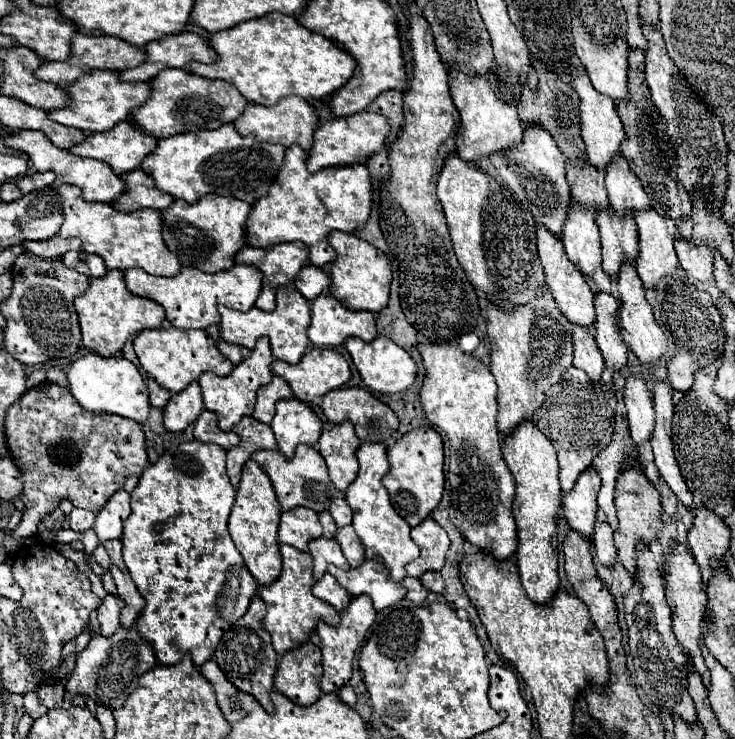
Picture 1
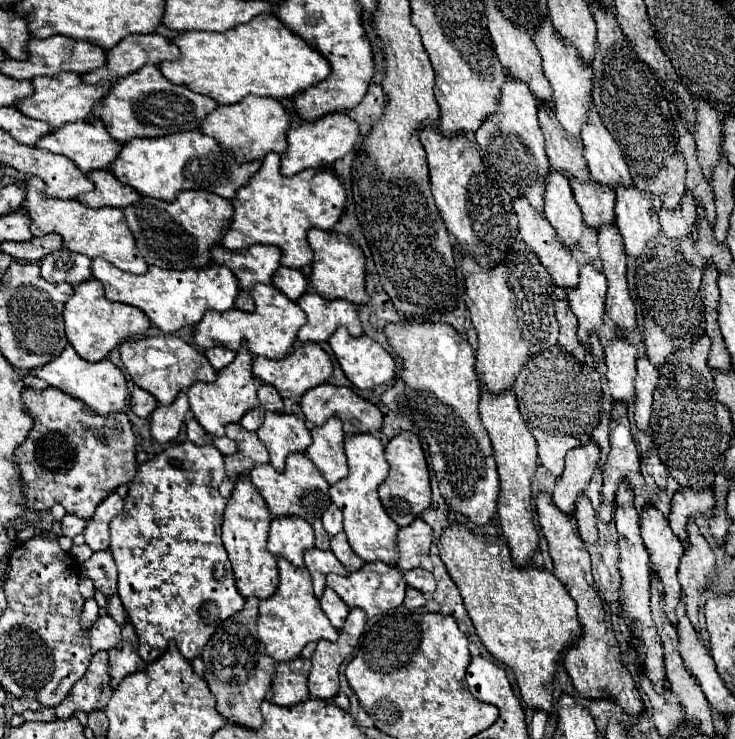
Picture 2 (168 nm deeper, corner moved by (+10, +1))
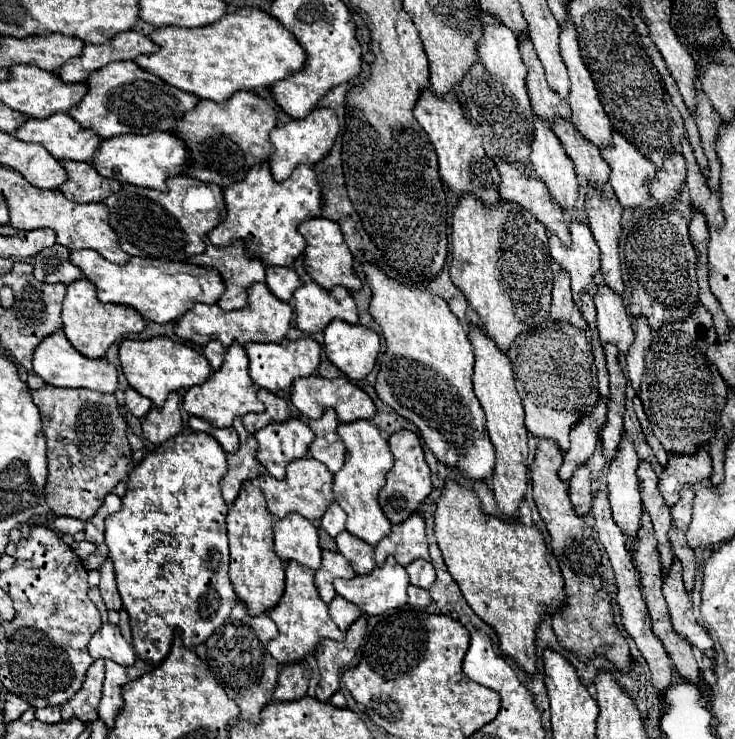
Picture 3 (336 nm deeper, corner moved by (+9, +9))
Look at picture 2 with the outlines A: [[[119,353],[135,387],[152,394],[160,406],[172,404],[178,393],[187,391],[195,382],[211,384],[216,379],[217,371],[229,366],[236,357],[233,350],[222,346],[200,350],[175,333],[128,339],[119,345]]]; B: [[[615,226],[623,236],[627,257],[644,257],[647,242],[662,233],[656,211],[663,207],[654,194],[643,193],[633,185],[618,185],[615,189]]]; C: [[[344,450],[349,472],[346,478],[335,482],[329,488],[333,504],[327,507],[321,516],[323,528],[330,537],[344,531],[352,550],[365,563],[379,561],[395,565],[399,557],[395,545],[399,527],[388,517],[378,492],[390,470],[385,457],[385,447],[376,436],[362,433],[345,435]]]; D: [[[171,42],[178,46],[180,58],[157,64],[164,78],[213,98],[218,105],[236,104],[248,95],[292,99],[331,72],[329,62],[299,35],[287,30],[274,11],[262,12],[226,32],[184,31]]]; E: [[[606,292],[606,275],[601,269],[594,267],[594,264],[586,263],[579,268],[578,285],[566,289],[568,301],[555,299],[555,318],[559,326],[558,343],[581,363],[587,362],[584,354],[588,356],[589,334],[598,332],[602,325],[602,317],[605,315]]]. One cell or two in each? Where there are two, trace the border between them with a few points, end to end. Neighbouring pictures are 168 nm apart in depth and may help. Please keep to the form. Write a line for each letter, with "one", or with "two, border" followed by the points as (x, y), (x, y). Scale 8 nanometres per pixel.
A: two, border (202, 350), (201, 352), (206, 360), (217, 370)
B: one
C: two, border (333, 502), (341, 511), (343, 530)
D: one
E: two, border (567, 301), (576, 319), (577, 338), (587, 350)

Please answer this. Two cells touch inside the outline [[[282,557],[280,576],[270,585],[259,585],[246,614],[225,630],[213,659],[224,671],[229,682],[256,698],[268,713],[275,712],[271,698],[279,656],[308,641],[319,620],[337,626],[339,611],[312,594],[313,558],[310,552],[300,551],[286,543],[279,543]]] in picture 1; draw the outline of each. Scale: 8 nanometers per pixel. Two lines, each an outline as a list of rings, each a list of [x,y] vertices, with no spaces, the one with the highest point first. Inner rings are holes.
[[[279,543],[282,557],[282,569],[280,576],[270,585],[259,585],[257,596],[266,604],[266,615],[263,619],[264,630],[268,631],[272,639],[274,650],[279,656],[285,655],[291,649],[308,641],[309,634],[313,632],[319,620],[337,626],[340,621],[339,611],[329,603],[315,597],[312,594],[313,558],[310,552],[300,551],[286,543]]]
[[[254,594],[246,614],[236,620],[230,628],[225,630],[222,640],[217,645],[213,659],[220,670],[224,671],[229,682],[256,698],[268,713],[275,712],[271,698],[273,694],[273,680],[275,679],[279,653],[274,650],[272,639],[267,630],[264,630],[263,619],[266,615],[266,604],[261,597]]]

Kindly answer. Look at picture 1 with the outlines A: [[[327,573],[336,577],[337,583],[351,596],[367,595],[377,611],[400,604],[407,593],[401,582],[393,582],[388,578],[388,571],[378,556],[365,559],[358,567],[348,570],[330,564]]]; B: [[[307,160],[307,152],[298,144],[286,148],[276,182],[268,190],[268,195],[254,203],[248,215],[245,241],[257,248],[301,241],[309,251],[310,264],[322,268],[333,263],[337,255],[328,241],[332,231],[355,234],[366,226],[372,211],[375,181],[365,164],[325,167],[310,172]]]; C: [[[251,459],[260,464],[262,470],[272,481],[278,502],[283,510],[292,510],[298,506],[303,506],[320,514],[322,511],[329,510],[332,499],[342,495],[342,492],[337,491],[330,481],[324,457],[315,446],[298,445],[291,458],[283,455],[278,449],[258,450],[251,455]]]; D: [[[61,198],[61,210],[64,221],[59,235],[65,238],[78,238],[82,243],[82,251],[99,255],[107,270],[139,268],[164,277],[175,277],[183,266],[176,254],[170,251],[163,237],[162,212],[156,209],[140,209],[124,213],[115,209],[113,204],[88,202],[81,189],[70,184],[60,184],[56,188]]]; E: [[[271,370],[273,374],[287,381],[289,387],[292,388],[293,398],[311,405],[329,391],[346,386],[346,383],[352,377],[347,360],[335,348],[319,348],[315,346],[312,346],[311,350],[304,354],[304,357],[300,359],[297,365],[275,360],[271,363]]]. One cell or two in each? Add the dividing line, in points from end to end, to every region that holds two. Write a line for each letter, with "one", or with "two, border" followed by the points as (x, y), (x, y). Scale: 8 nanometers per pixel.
A: one
B: one
C: one
D: one
E: one

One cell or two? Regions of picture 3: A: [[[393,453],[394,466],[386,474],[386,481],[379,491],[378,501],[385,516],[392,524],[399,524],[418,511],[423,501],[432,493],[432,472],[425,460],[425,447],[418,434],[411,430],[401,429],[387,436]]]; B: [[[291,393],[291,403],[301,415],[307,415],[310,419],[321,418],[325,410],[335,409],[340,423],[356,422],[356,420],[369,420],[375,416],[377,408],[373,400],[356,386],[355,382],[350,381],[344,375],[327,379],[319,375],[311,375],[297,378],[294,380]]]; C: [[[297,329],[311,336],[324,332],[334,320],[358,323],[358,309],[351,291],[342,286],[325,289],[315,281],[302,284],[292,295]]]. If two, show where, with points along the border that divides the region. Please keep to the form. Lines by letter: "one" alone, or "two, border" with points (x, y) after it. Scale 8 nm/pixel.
A: one
B: one
C: one

